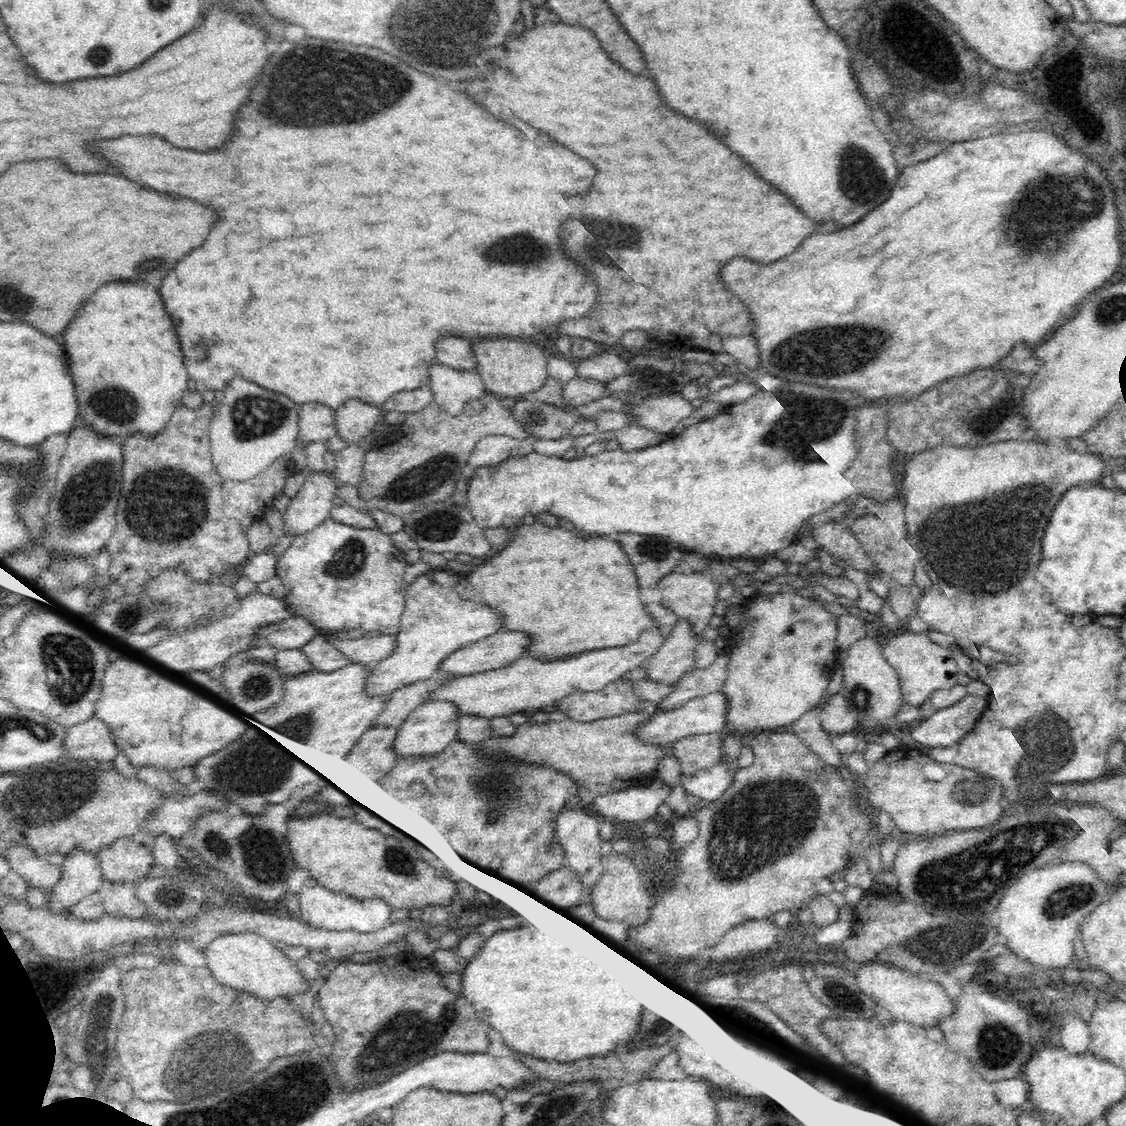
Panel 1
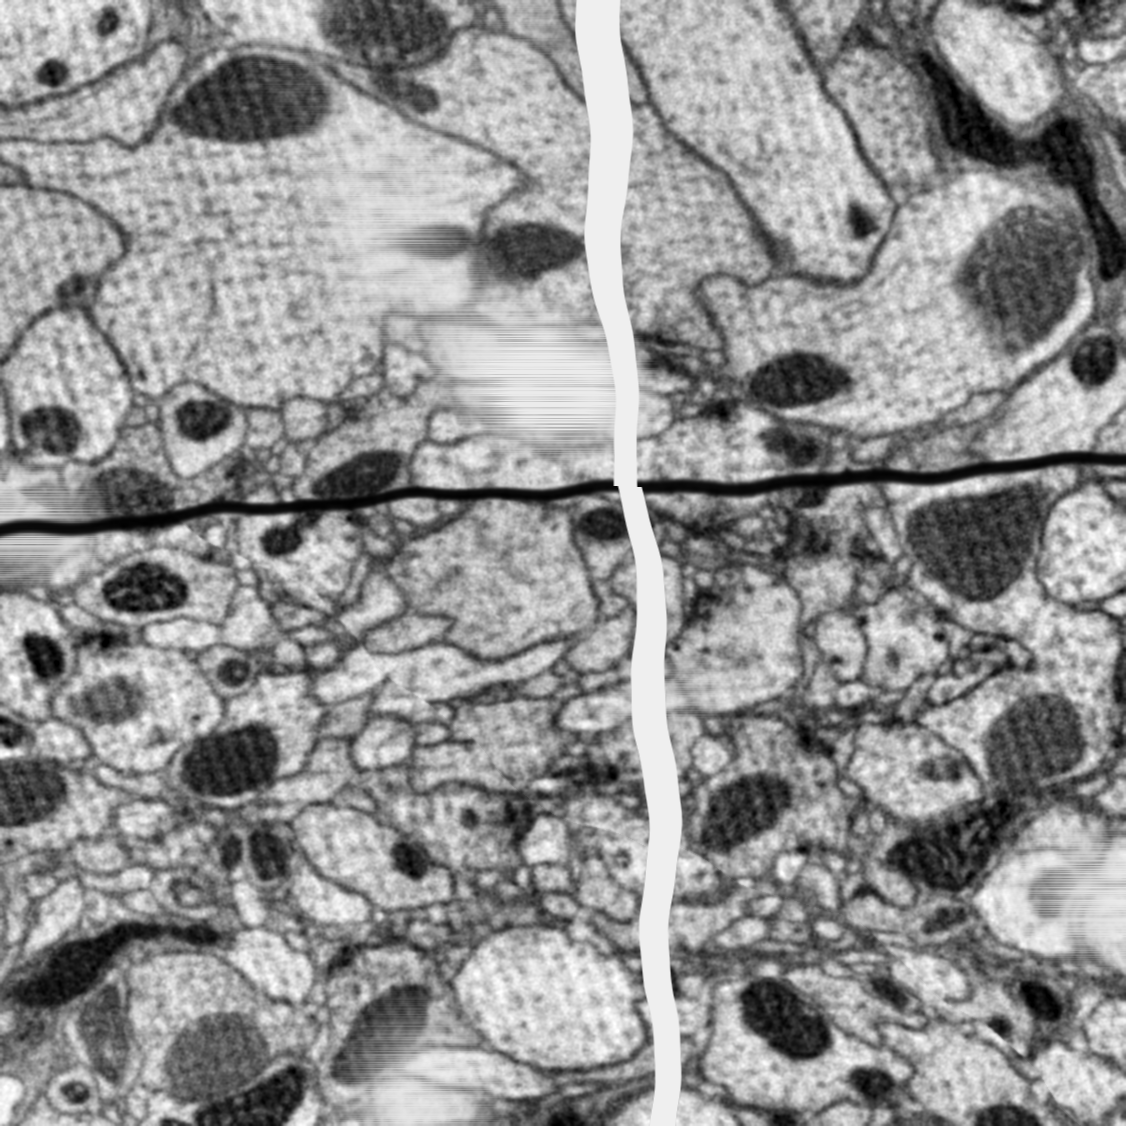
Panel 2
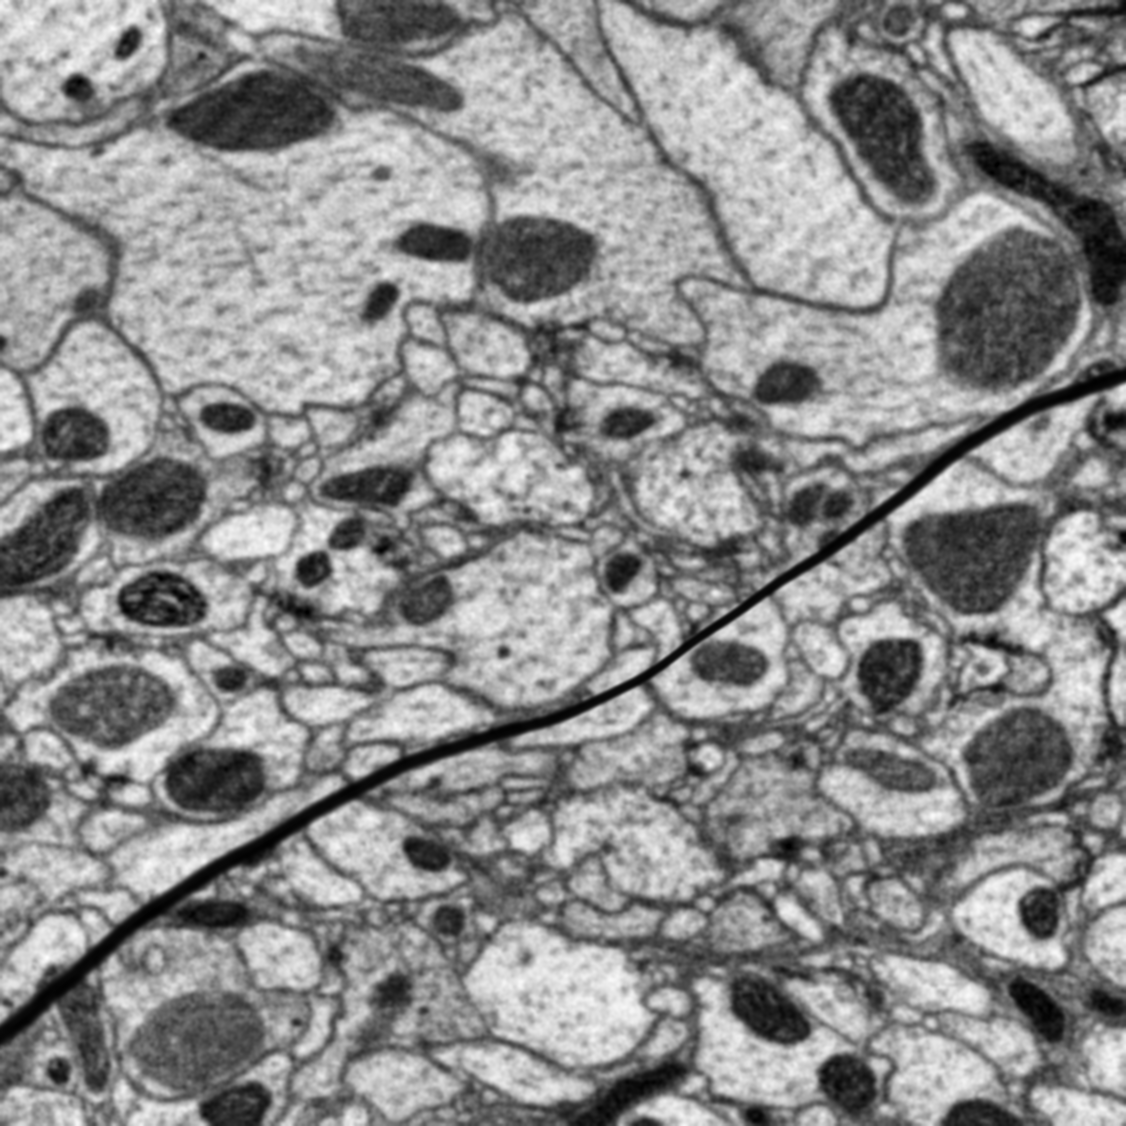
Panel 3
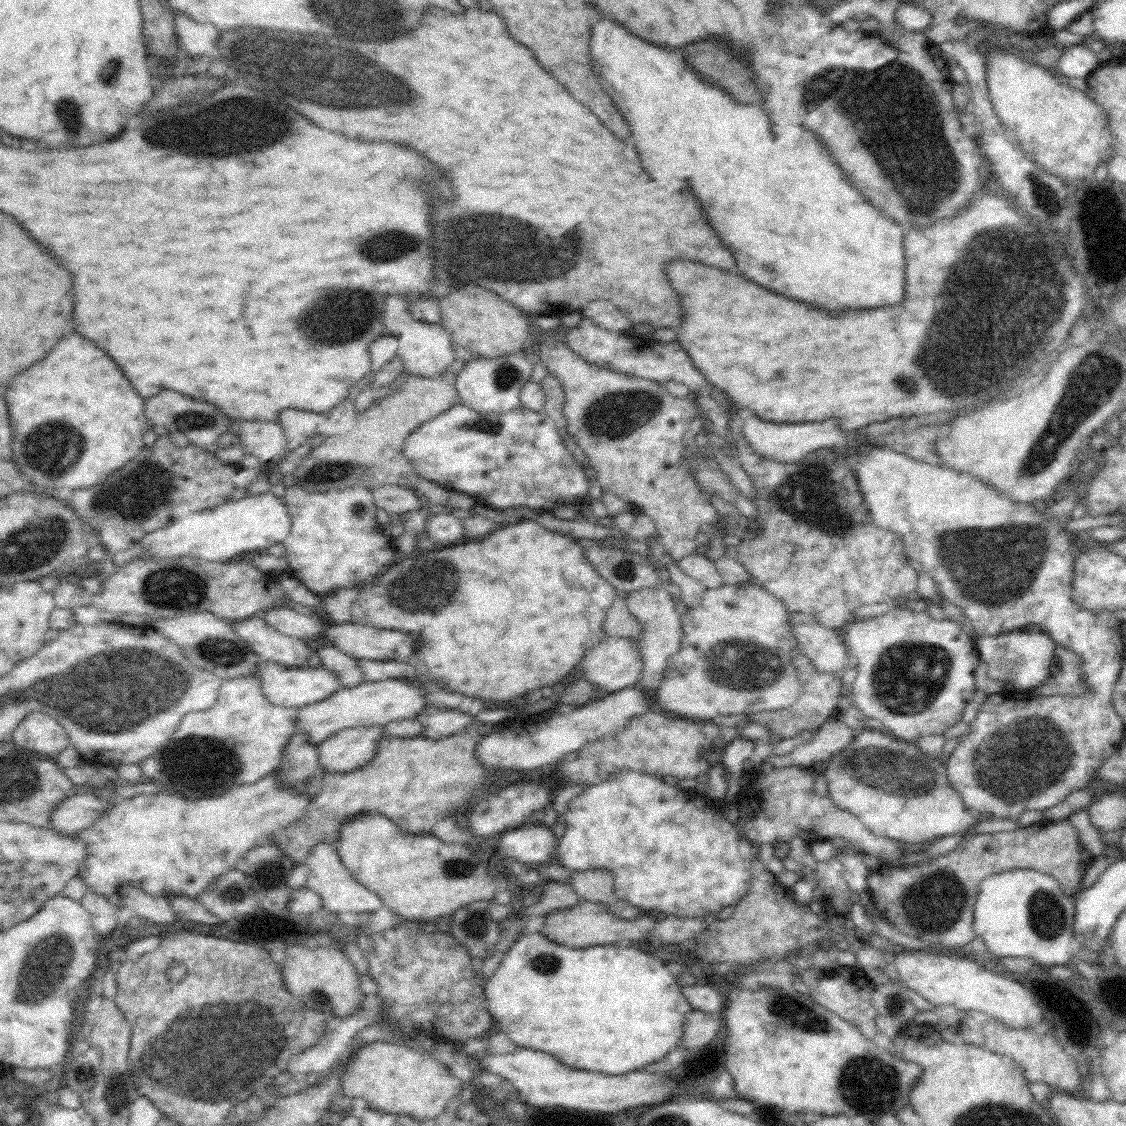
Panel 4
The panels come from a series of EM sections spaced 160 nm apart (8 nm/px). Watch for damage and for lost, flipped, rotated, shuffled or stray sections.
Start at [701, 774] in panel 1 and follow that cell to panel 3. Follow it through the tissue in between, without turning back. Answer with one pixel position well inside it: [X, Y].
[707, 757]

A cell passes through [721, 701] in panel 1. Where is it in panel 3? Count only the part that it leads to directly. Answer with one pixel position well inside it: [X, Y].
[620, 712]

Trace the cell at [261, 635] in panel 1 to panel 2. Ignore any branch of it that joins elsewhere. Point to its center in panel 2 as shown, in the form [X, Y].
[289, 616]

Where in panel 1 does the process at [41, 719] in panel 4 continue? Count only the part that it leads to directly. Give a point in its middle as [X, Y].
[92, 740]

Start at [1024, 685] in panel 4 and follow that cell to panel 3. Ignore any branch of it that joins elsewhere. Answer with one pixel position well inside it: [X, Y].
[988, 664]

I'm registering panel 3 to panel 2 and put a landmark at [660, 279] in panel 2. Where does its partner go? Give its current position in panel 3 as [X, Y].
[662, 283]

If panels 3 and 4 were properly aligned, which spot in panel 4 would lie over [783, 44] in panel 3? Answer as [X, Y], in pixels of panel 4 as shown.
[768, 47]

